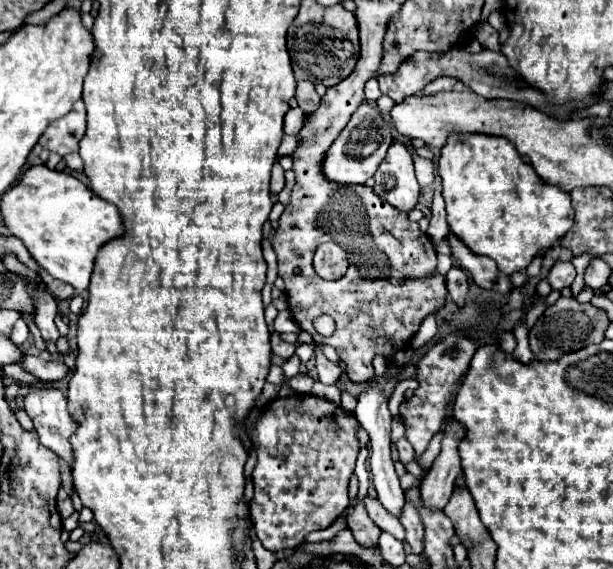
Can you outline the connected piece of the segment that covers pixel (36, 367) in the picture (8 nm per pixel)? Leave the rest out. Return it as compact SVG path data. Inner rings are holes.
M26 356L22 360L22 368L28 370L30 374L34 374L36 378L44 380L44 382L62 380L70 372L70 368L64 362L58 362L58 360L42 360L38 356Z

